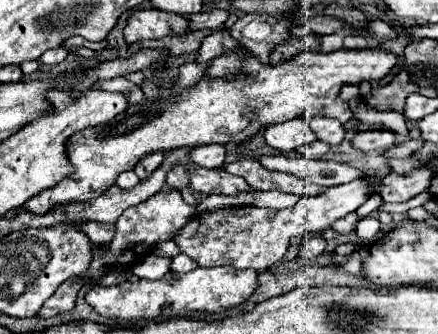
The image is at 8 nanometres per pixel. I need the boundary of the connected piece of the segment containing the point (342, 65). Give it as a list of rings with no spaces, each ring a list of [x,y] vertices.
[[[216,31],[208,35],[196,55],[196,61],[208,65],[212,59],[224,53],[236,53],[242,57],[242,75],[230,79],[210,79],[208,75],[202,75],[202,79],[196,85],[186,87],[182,95],[160,95],[154,101],[144,99],[140,105],[128,105],[126,111],[110,123],[74,133],[66,143],[66,155],[74,171],[52,189],[40,191],[34,195],[34,199],[28,199],[20,209],[34,215],[44,215],[58,205],[96,199],[116,183],[120,173],[134,169],[140,159],[156,151],[168,153],[180,147],[244,143],[262,127],[300,115],[332,117],[340,123],[346,123],[354,115],[348,103],[340,99],[340,89],[344,85],[360,85],[362,81],[380,81],[398,63],[398,57],[392,51],[366,47],[338,49],[332,53],[302,51],[278,65],[264,65],[236,39],[232,39],[230,31]]]

